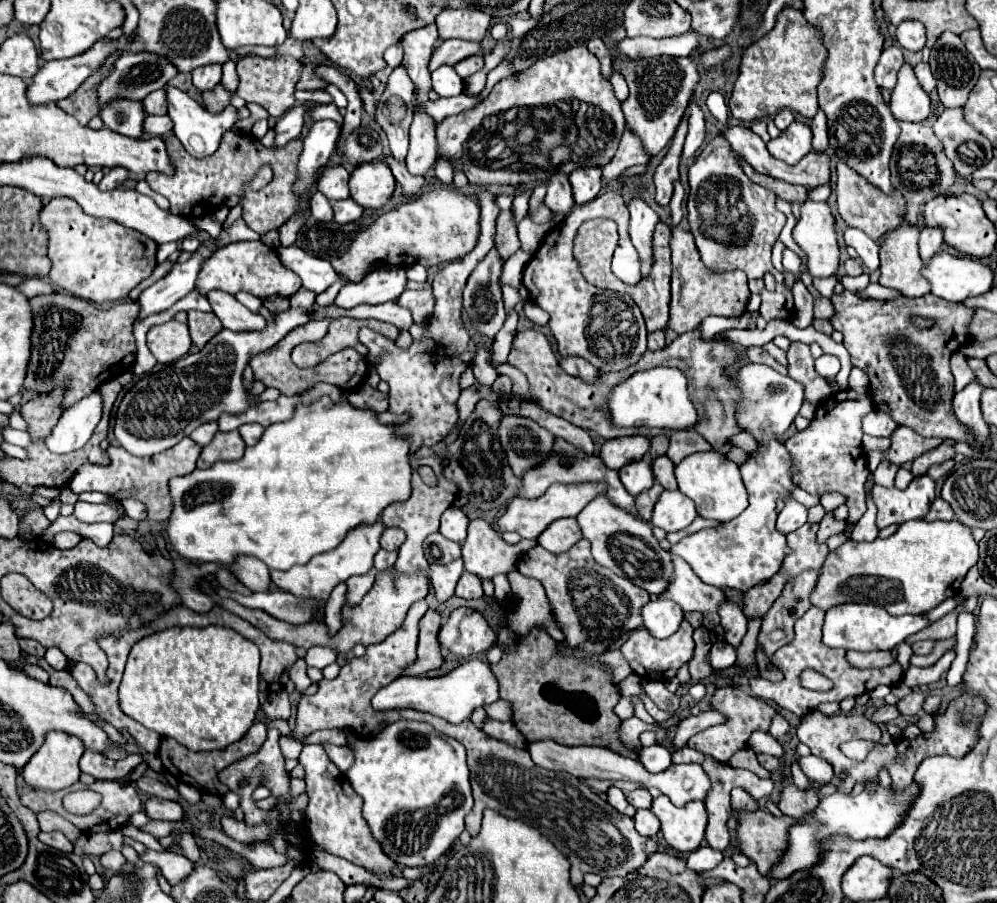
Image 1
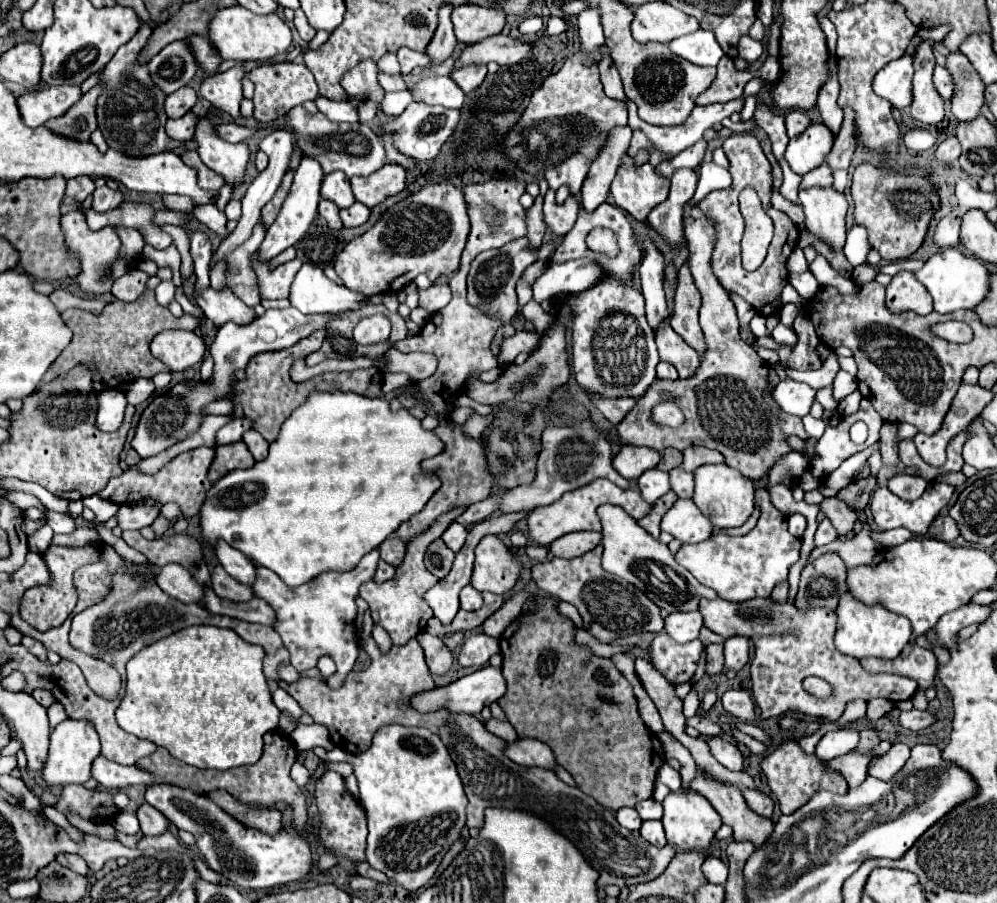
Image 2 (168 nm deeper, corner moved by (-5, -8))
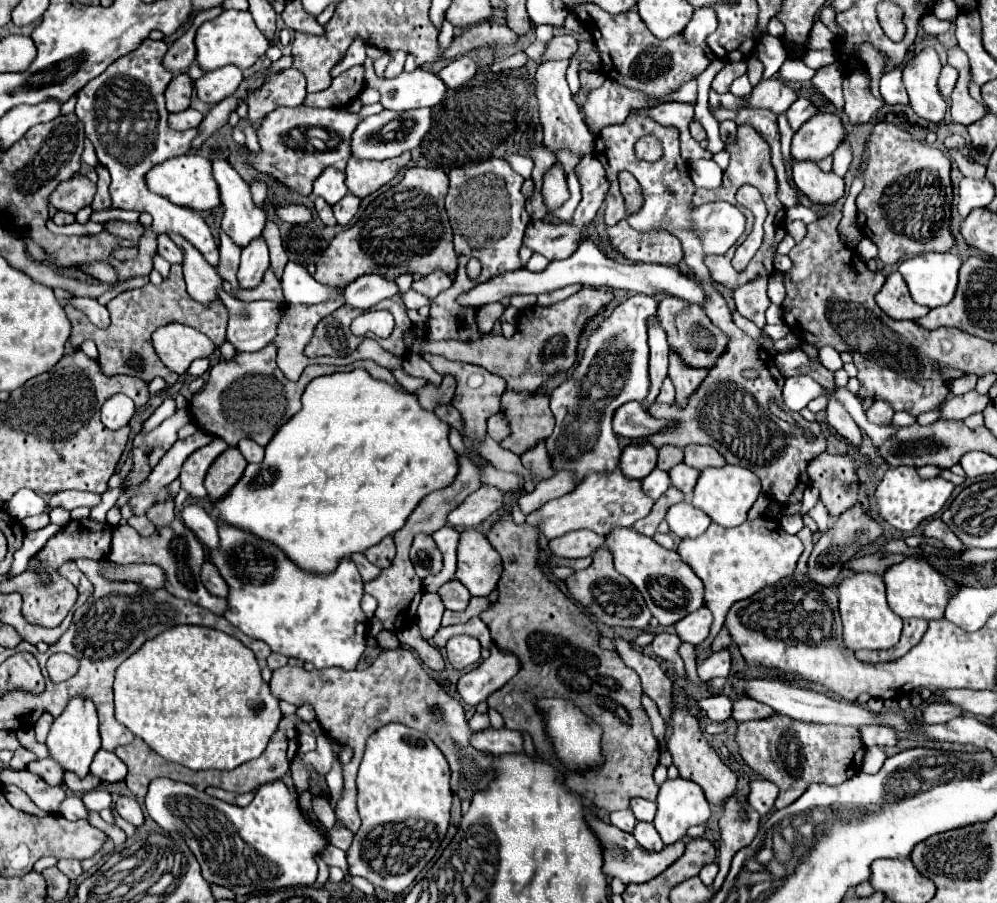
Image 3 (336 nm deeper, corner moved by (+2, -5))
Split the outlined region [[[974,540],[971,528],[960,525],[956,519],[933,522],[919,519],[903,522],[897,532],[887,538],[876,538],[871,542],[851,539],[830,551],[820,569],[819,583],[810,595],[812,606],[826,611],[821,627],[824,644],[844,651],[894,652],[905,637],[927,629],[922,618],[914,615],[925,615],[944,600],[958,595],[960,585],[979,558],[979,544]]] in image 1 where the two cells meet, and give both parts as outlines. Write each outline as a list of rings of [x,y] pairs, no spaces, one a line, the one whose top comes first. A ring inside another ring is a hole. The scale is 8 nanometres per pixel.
[[[956,519],[933,522],[909,520],[900,524],[897,532],[887,538],[876,538],[871,542],[848,540],[828,553],[820,569],[819,583],[816,583],[815,591],[810,595],[811,604],[827,611],[838,604],[866,603],[881,606],[893,616],[925,615],[944,600],[958,595],[960,585],[979,558],[979,544],[974,540],[971,528],[960,525]]]
[[[845,603],[831,606],[826,611],[825,619],[821,627],[821,635],[824,644],[829,648],[842,649],[844,651],[891,651],[894,652],[899,644],[905,641],[905,637],[919,633],[919,630],[927,629],[922,624],[920,616],[904,614],[893,616],[881,606],[866,603]]]

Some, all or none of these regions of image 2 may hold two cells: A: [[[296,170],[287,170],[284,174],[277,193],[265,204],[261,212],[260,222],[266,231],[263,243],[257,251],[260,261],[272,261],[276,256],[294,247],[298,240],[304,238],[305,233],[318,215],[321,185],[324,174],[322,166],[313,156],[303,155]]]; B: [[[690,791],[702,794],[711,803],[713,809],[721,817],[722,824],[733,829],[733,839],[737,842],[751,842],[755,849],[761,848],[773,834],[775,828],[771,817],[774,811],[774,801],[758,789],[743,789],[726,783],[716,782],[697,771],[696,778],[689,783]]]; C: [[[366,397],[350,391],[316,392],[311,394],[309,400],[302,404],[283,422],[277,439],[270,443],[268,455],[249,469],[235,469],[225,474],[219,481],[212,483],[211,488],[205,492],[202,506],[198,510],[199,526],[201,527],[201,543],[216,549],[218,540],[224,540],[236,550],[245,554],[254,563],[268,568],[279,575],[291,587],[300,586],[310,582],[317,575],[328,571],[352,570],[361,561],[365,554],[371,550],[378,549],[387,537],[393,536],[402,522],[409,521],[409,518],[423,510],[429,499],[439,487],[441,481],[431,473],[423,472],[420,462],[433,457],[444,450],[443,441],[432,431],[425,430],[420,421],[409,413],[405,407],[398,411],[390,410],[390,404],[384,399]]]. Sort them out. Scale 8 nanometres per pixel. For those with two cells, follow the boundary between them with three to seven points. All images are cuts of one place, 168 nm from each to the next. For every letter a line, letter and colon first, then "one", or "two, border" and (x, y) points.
A: two, border (296, 170), (286, 198), (282, 202), (276, 217), (266, 230)
B: two, border (742, 790), (741, 794), (744, 802), (755, 812), (769, 819)
C: one

